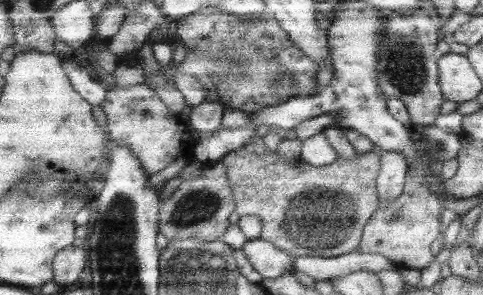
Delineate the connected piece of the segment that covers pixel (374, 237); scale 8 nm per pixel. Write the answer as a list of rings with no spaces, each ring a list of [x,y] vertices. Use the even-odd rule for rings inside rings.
[[[408,174],[404,180],[404,190],[398,198],[392,202],[380,204],[372,218],[366,222],[362,228],[362,238],[358,244],[358,252],[362,254],[382,254],[384,258],[392,260],[400,268],[410,268],[410,270],[424,270],[430,262],[434,262],[432,254],[432,242],[436,240],[438,234],[442,234],[440,226],[440,212],[444,210],[442,202],[444,198],[438,198],[434,192],[430,192],[418,174]]]

